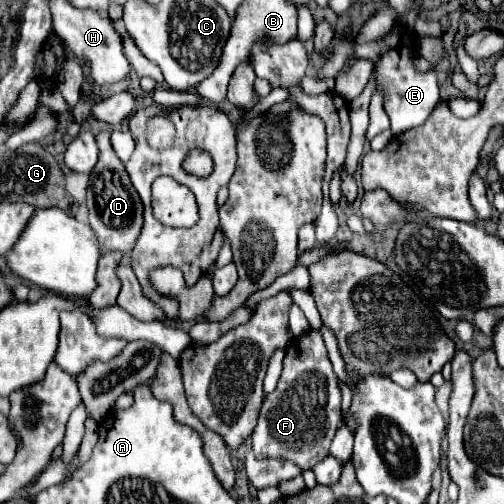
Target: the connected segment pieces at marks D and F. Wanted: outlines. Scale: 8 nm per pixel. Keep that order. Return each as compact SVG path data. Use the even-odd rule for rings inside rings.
M100 132L96 136L100 156L98 162L90 174L90 184L88 184L88 210L90 210L90 228L96 232L98 244L100 244L100 254L108 252L120 252L130 260L132 248L140 236L140 228L144 226L144 206L142 200L132 186L128 172L124 164L118 160L110 146L110 132Z
M308 330L302 338L292 338L284 358L278 386L264 398L258 424L252 432L252 450L260 458L292 460L300 470L312 470L330 452L332 438L342 422L338 378L328 360L322 334Z

